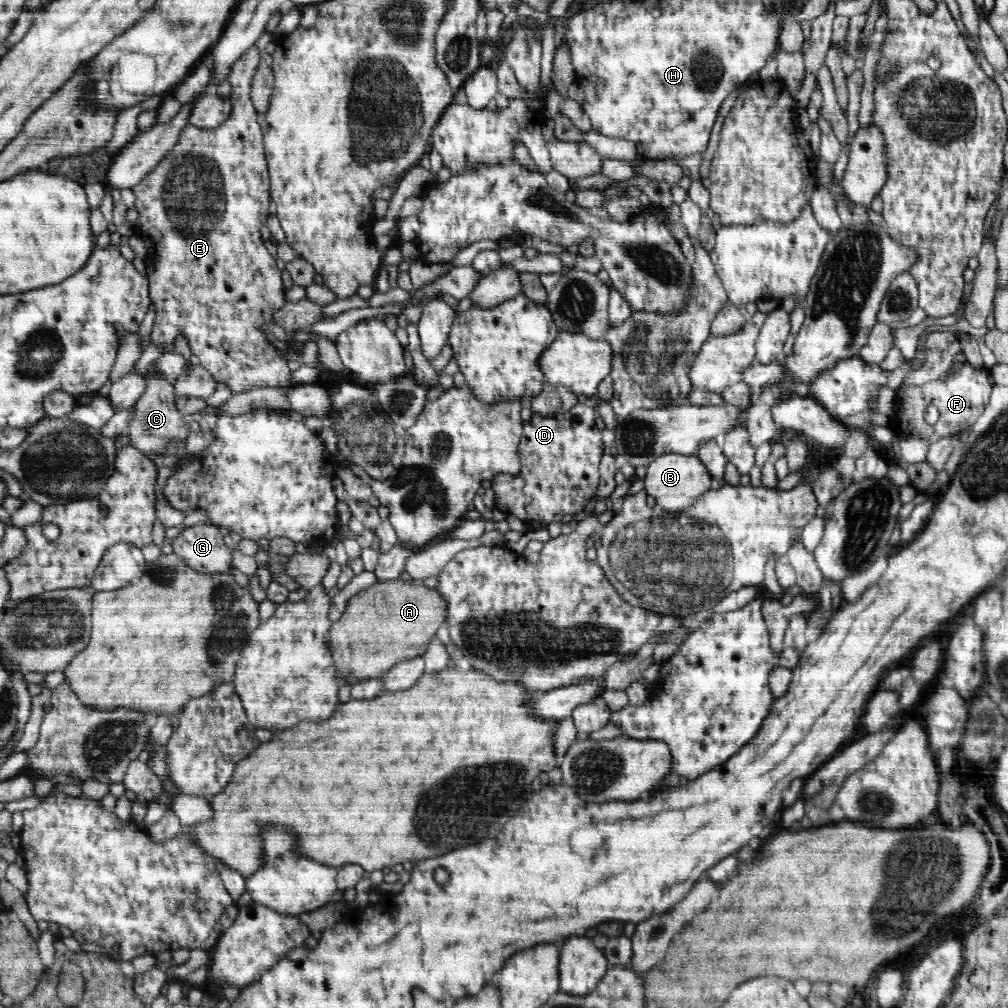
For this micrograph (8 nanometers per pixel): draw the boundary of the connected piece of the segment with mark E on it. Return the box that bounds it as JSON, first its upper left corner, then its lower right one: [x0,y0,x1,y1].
[134,46,291,394]

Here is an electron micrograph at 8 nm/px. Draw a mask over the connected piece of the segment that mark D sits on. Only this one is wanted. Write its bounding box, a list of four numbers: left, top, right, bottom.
[491,401,603,529]

